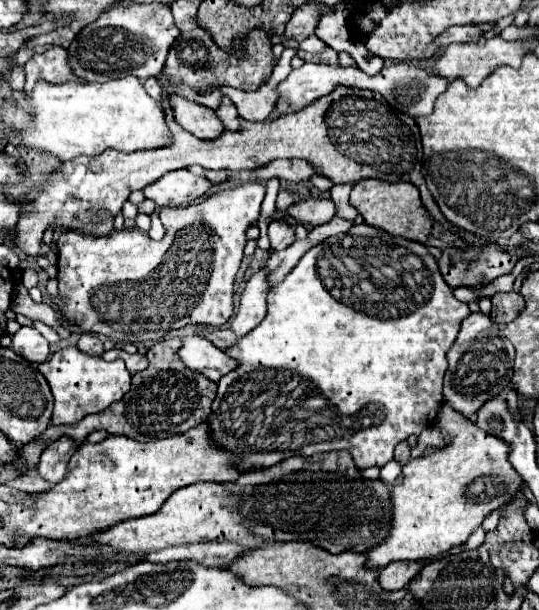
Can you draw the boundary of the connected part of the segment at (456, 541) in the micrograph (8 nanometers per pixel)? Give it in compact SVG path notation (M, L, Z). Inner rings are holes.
M443 405L437 413L437 427L451 433L451 443L445 451L411 459L401 473L401 479L391 487L391 527L383 543L365 551L367 569L381 569L393 561L429 561L447 553L449 549L467 541L469 533L481 525L483 517L497 507L503 507L521 489L523 481L507 459L509 447L493 435L481 431L477 425L467 421L455 409Z

